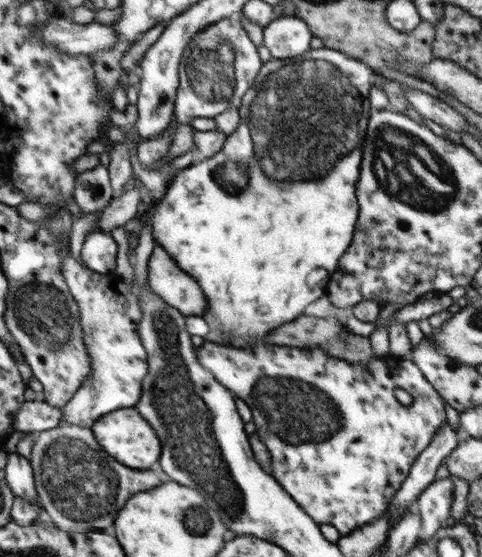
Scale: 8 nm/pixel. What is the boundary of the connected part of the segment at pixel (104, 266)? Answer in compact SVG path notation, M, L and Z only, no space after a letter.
M90 232L83 242L81 258L91 270L99 274L111 273L117 266L117 242L109 233Z

